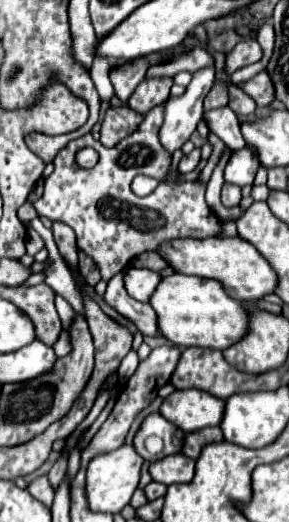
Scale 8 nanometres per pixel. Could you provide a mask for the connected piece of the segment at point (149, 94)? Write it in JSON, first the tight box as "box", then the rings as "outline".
{"box":[128,77,172,115],"outline":[[[170,77],[168,79],[144,79],[136,87],[132,97],[128,99],[128,107],[140,115],[146,115],[152,107],[166,103],[170,95],[170,87],[172,87]]]}

